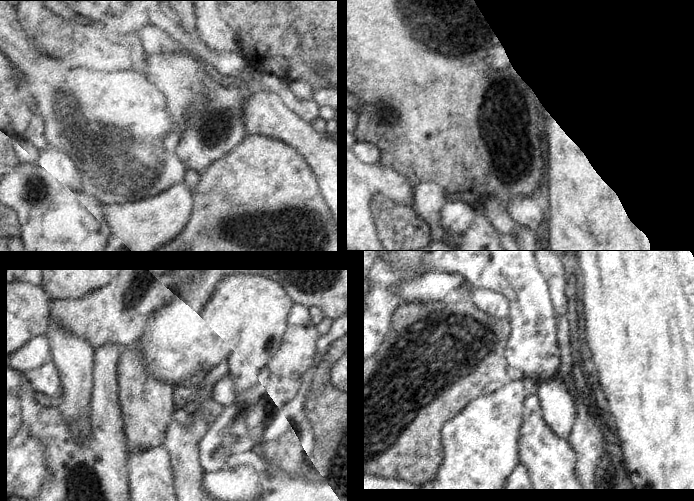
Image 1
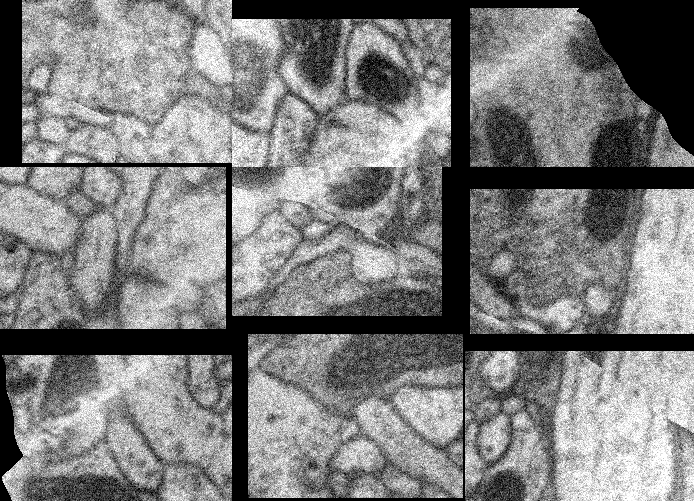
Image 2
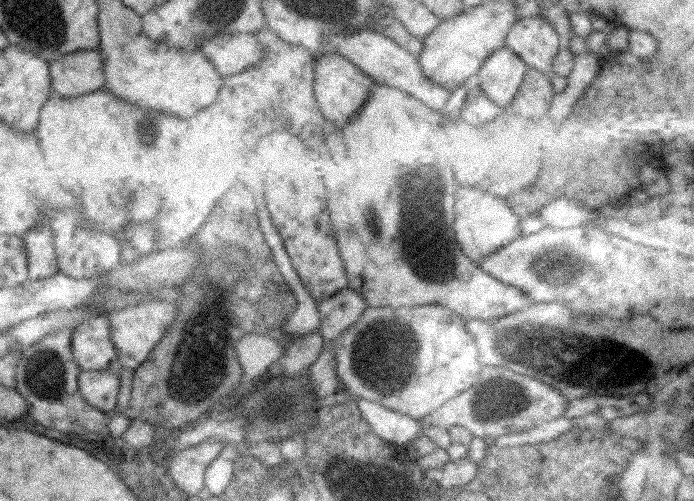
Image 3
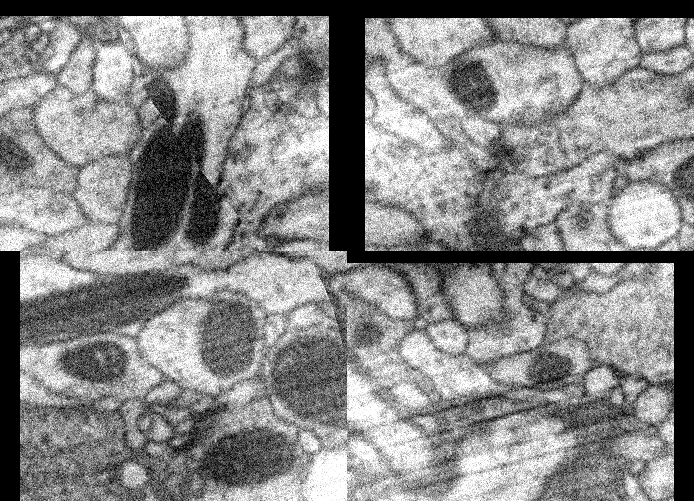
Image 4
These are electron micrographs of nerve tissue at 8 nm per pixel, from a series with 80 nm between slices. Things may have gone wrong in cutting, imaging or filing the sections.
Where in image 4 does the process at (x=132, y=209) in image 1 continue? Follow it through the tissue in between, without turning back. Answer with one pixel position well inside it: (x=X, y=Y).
(x=104, y=186)

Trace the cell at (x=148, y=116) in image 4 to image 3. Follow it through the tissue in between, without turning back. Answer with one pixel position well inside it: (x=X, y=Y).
(x=451, y=54)

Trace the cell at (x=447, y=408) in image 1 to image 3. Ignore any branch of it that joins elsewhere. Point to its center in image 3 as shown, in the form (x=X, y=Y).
(x=191, y=369)

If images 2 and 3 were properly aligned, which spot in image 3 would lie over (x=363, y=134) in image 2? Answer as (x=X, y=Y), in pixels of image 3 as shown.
(x=451, y=360)

